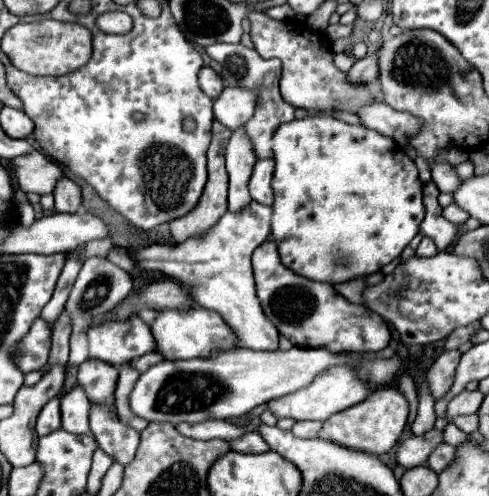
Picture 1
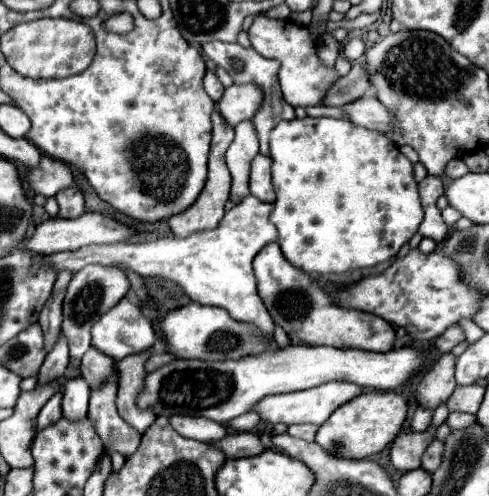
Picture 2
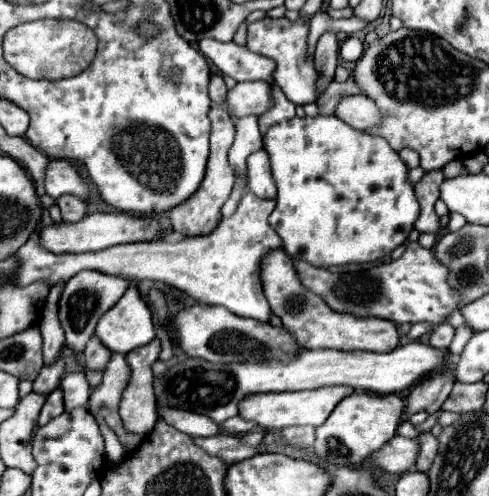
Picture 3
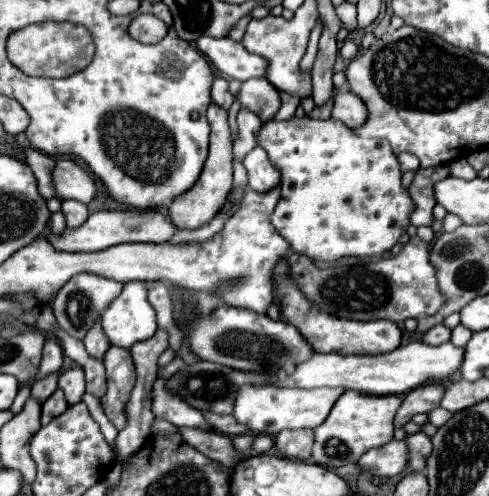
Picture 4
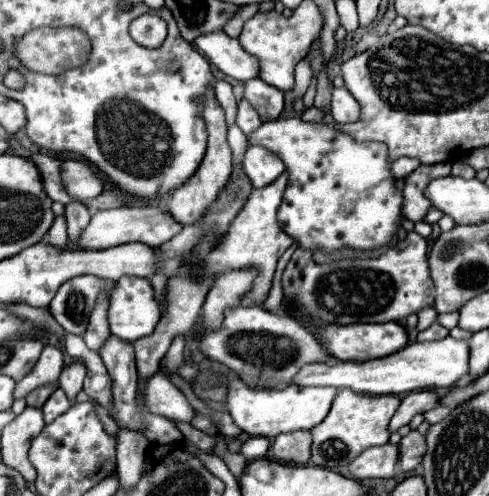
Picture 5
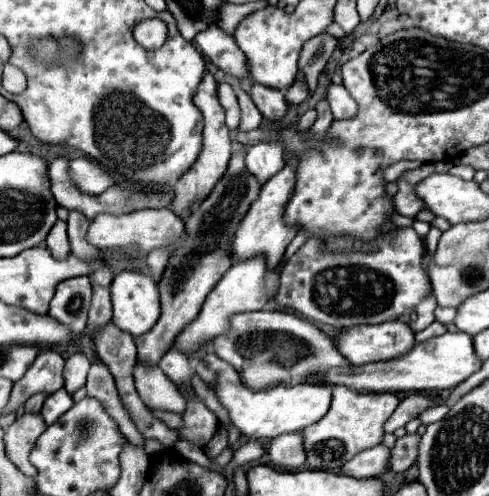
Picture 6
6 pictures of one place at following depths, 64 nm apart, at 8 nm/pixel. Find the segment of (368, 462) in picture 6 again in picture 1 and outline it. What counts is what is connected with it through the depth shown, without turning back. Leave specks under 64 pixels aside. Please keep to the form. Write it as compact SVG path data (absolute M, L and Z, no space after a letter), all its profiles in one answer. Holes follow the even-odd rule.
M428 430L422 436L408 436L396 446L396 462L404 468L416 468L426 462L430 452L442 442L440 430Z

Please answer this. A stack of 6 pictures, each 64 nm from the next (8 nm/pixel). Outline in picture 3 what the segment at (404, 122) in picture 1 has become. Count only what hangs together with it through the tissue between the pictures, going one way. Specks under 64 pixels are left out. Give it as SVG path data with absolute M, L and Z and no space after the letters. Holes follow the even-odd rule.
M356 94L356 96L344 96L338 102L336 112L340 120L344 120L348 126L356 128L356 130L364 130L364 128L372 128L380 122L382 114L376 108L376 104L366 98L364 94Z

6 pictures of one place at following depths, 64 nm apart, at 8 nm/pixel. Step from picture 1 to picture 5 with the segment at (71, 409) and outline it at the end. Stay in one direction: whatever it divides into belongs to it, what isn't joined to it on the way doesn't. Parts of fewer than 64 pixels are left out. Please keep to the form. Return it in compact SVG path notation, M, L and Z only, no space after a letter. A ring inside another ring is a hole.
M72 362L64 366L62 376L60 376L60 388L66 392L70 400L74 400L76 394L82 390L84 376L86 376L86 366L82 362Z

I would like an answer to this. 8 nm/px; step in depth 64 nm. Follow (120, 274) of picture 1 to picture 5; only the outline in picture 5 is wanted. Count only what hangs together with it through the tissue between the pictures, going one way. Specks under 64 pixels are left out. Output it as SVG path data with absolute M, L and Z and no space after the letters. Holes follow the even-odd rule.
M96 276L72 278L58 288L54 300L50 302L50 312L68 334L82 336L86 332L88 316L94 308L98 294L102 290L110 292L112 288L112 280L100 280Z

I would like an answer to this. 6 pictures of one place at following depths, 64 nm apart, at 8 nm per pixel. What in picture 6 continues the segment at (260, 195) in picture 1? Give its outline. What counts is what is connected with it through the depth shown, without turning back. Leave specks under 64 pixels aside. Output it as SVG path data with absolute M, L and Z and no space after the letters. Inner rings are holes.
M262 140L254 146L250 146L250 150L246 154L246 166L258 178L258 182L264 184L284 166L282 154L284 154L282 142Z

